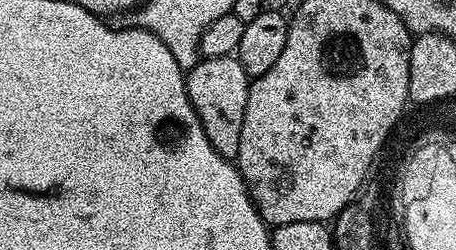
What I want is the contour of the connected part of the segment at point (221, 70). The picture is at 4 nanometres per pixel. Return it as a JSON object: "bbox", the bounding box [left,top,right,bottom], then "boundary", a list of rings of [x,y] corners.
{"bbox":[185,55,252,160],"boundary":[[[234,55],[199,58],[198,64],[185,72],[186,92],[190,104],[202,123],[203,129],[216,153],[233,160],[240,149],[240,129],[244,125],[244,105],[248,105],[248,93],[252,82],[244,65]]]}

